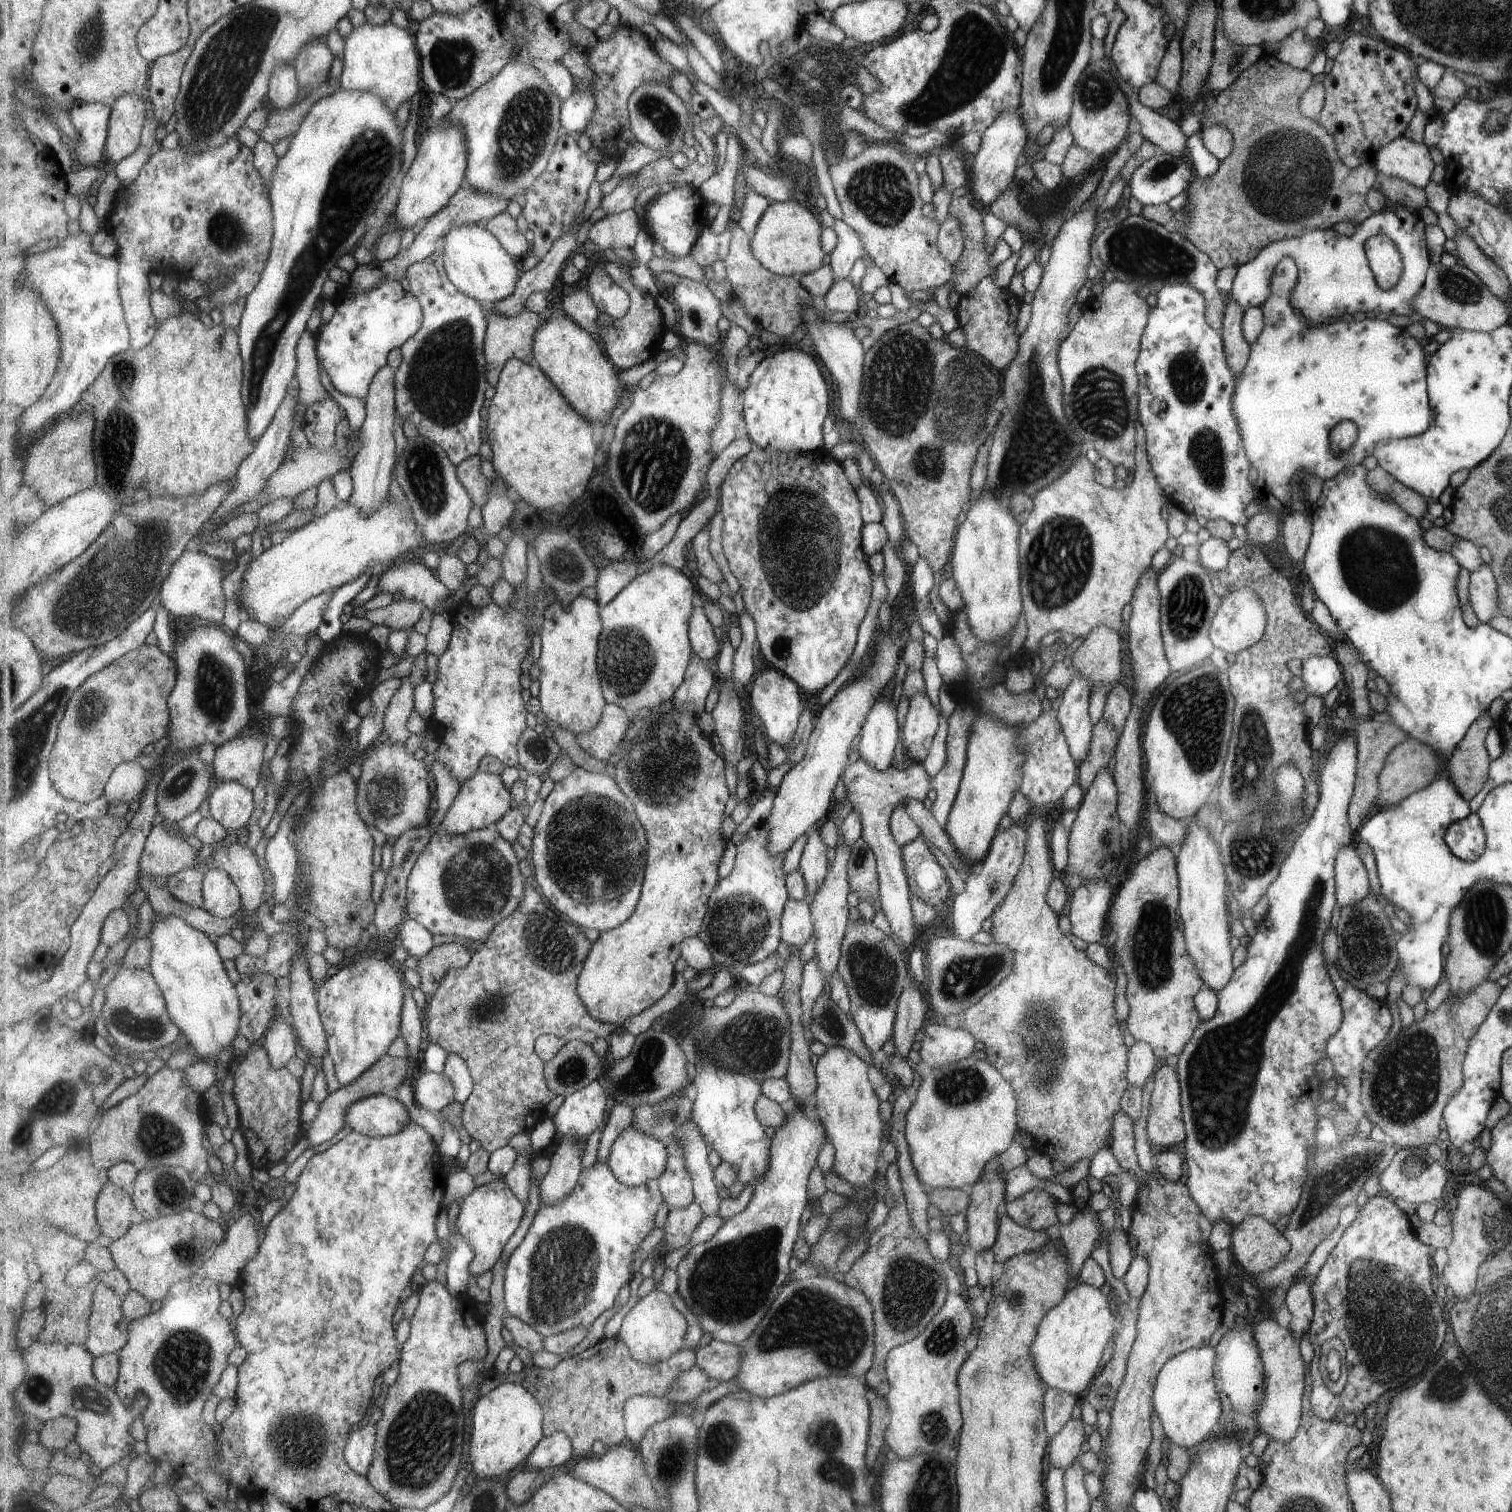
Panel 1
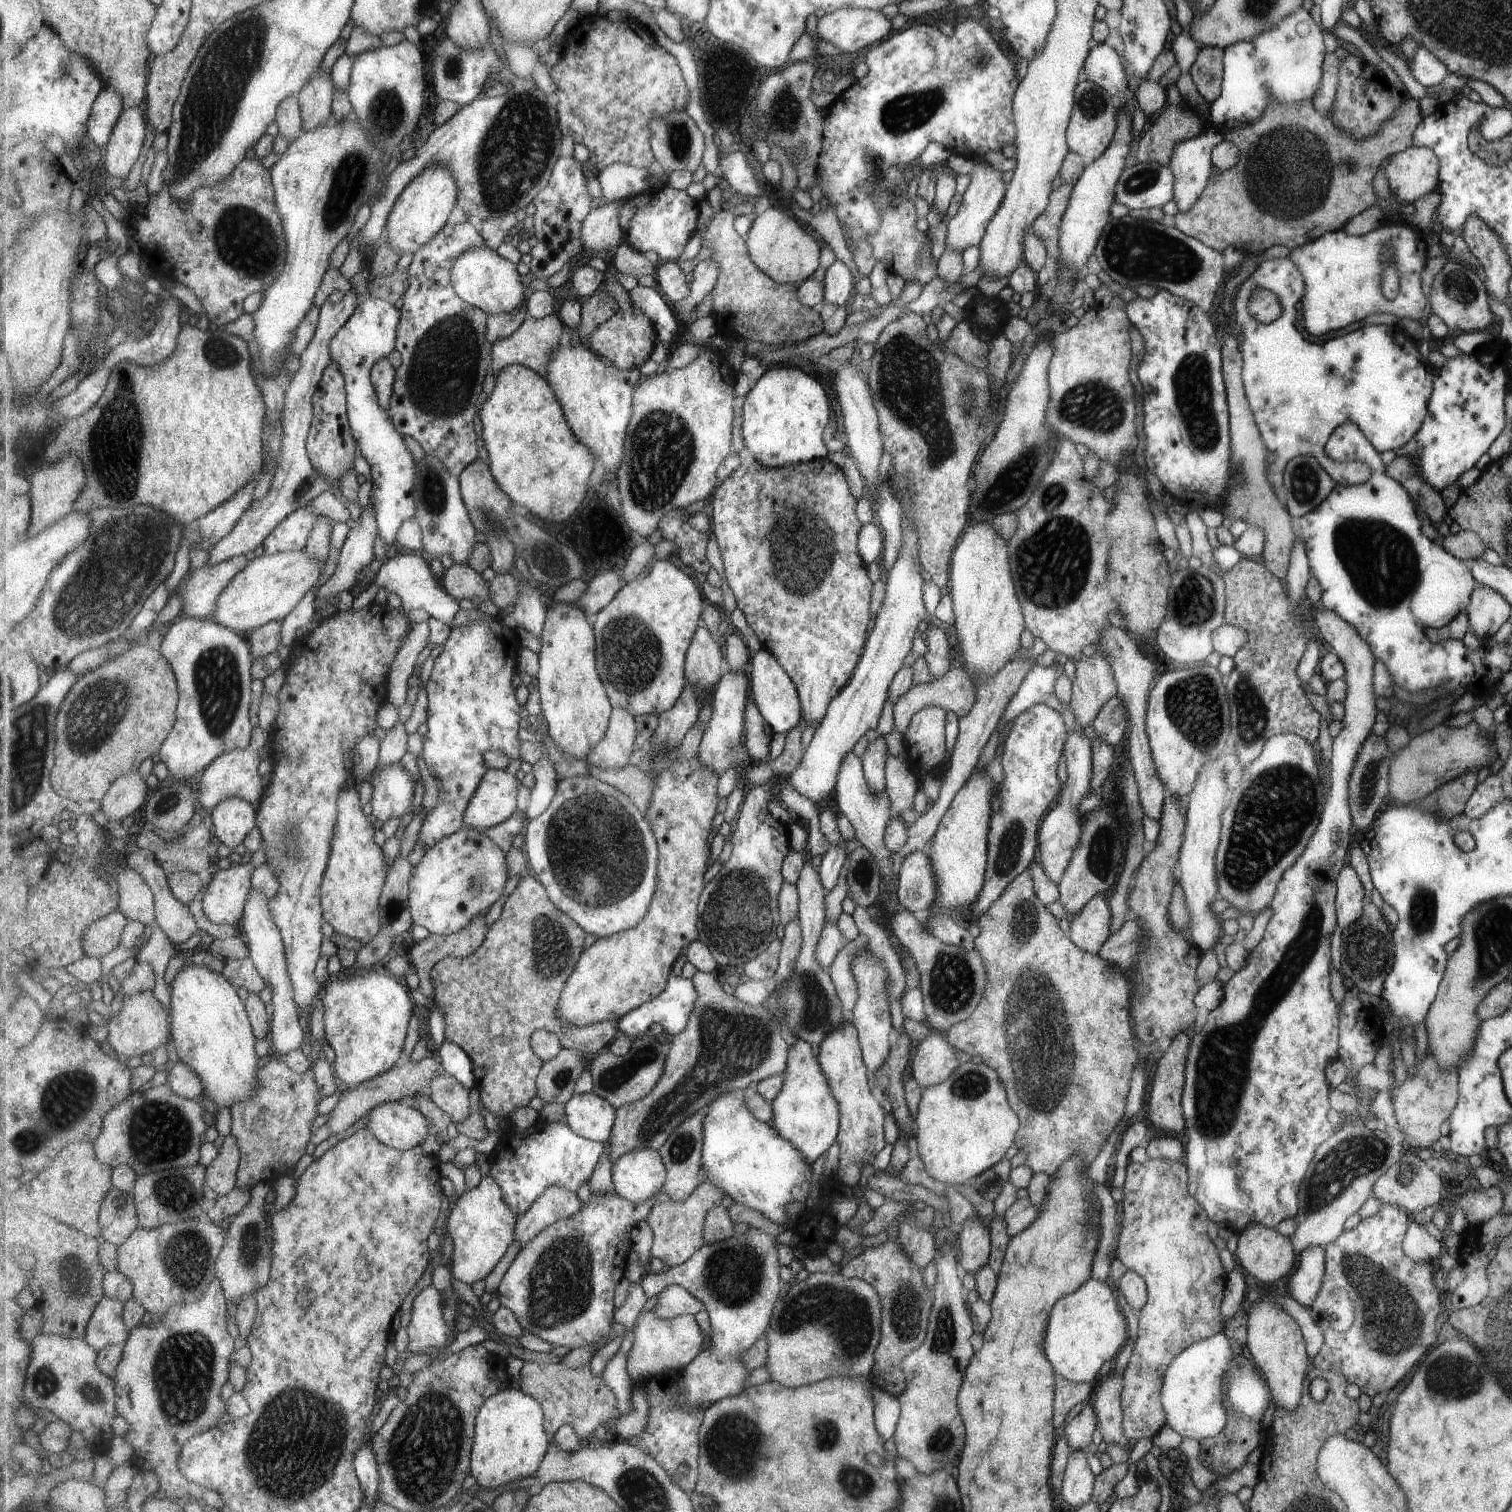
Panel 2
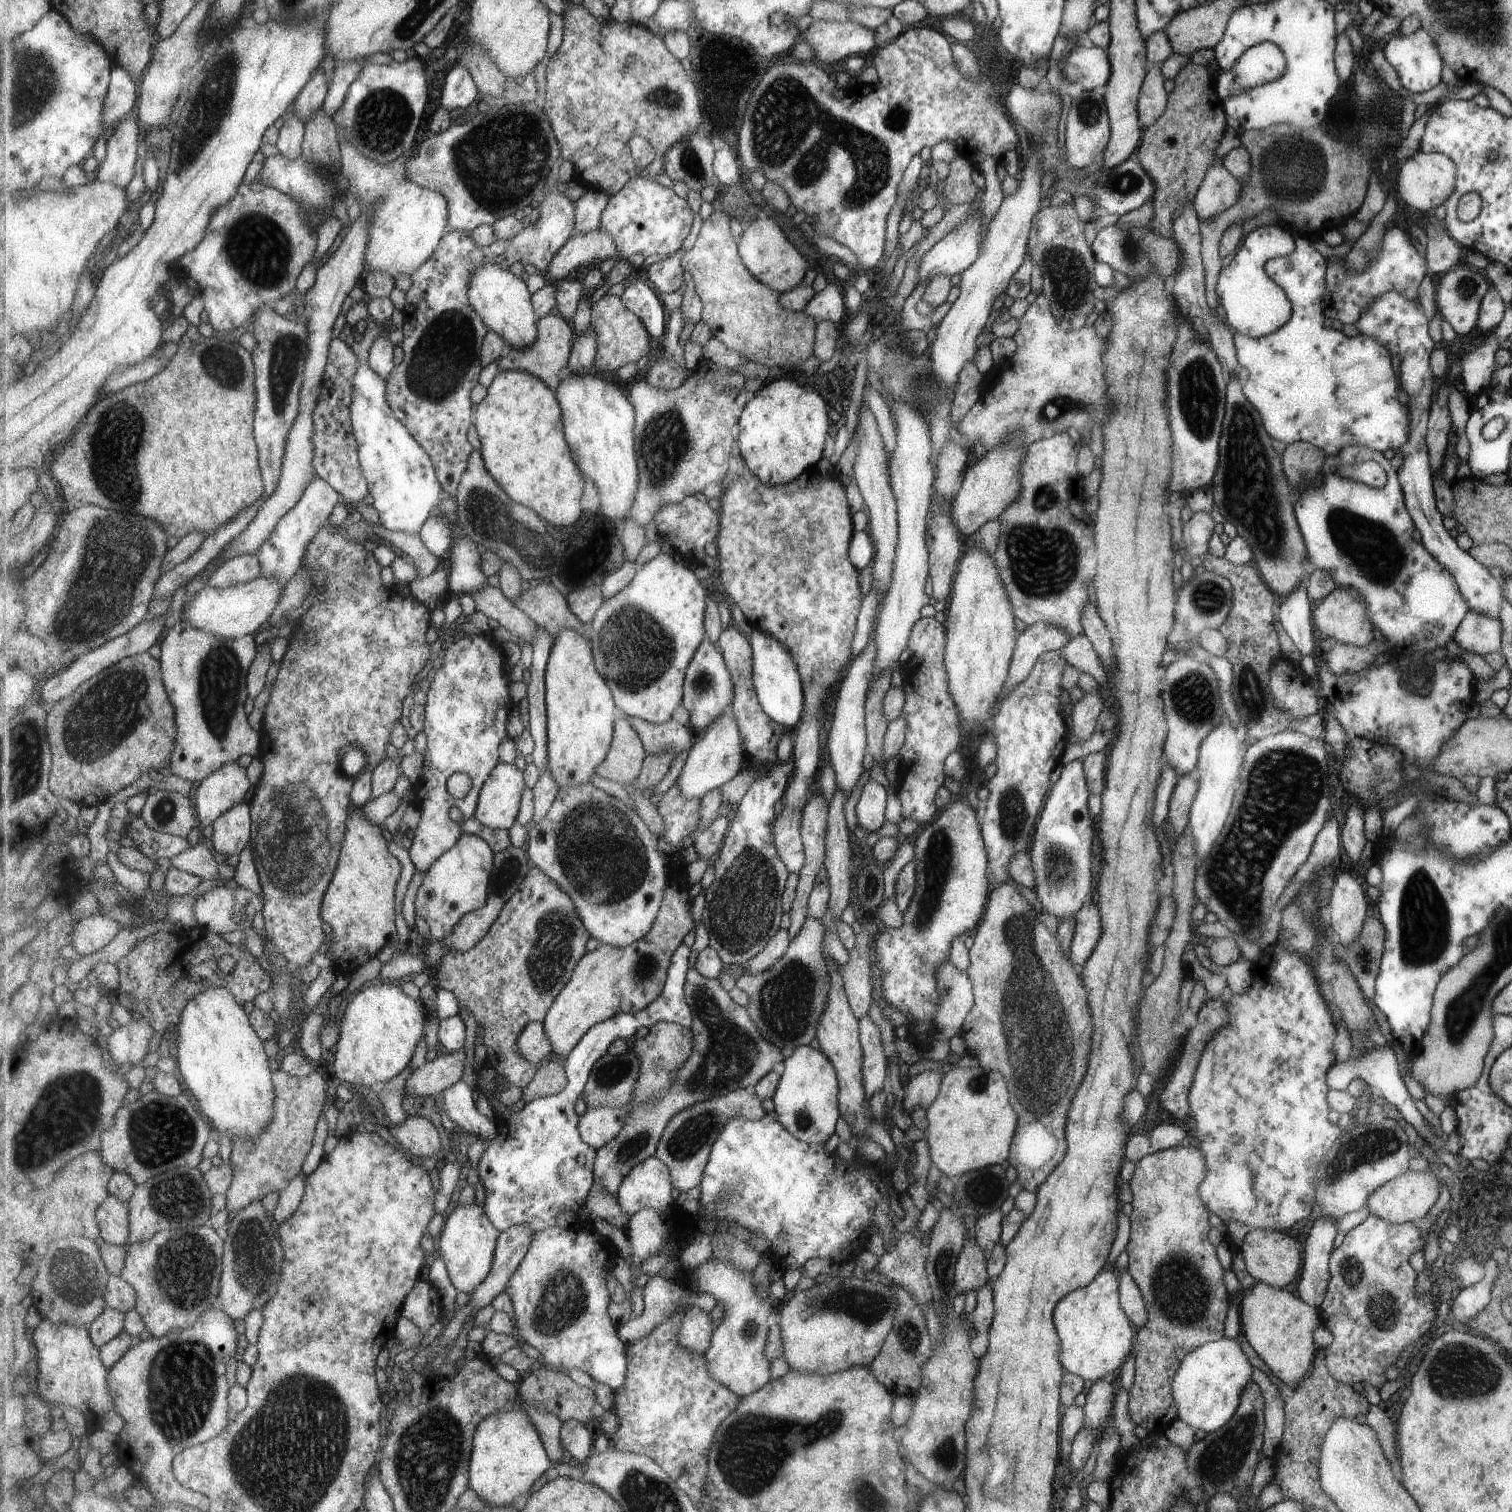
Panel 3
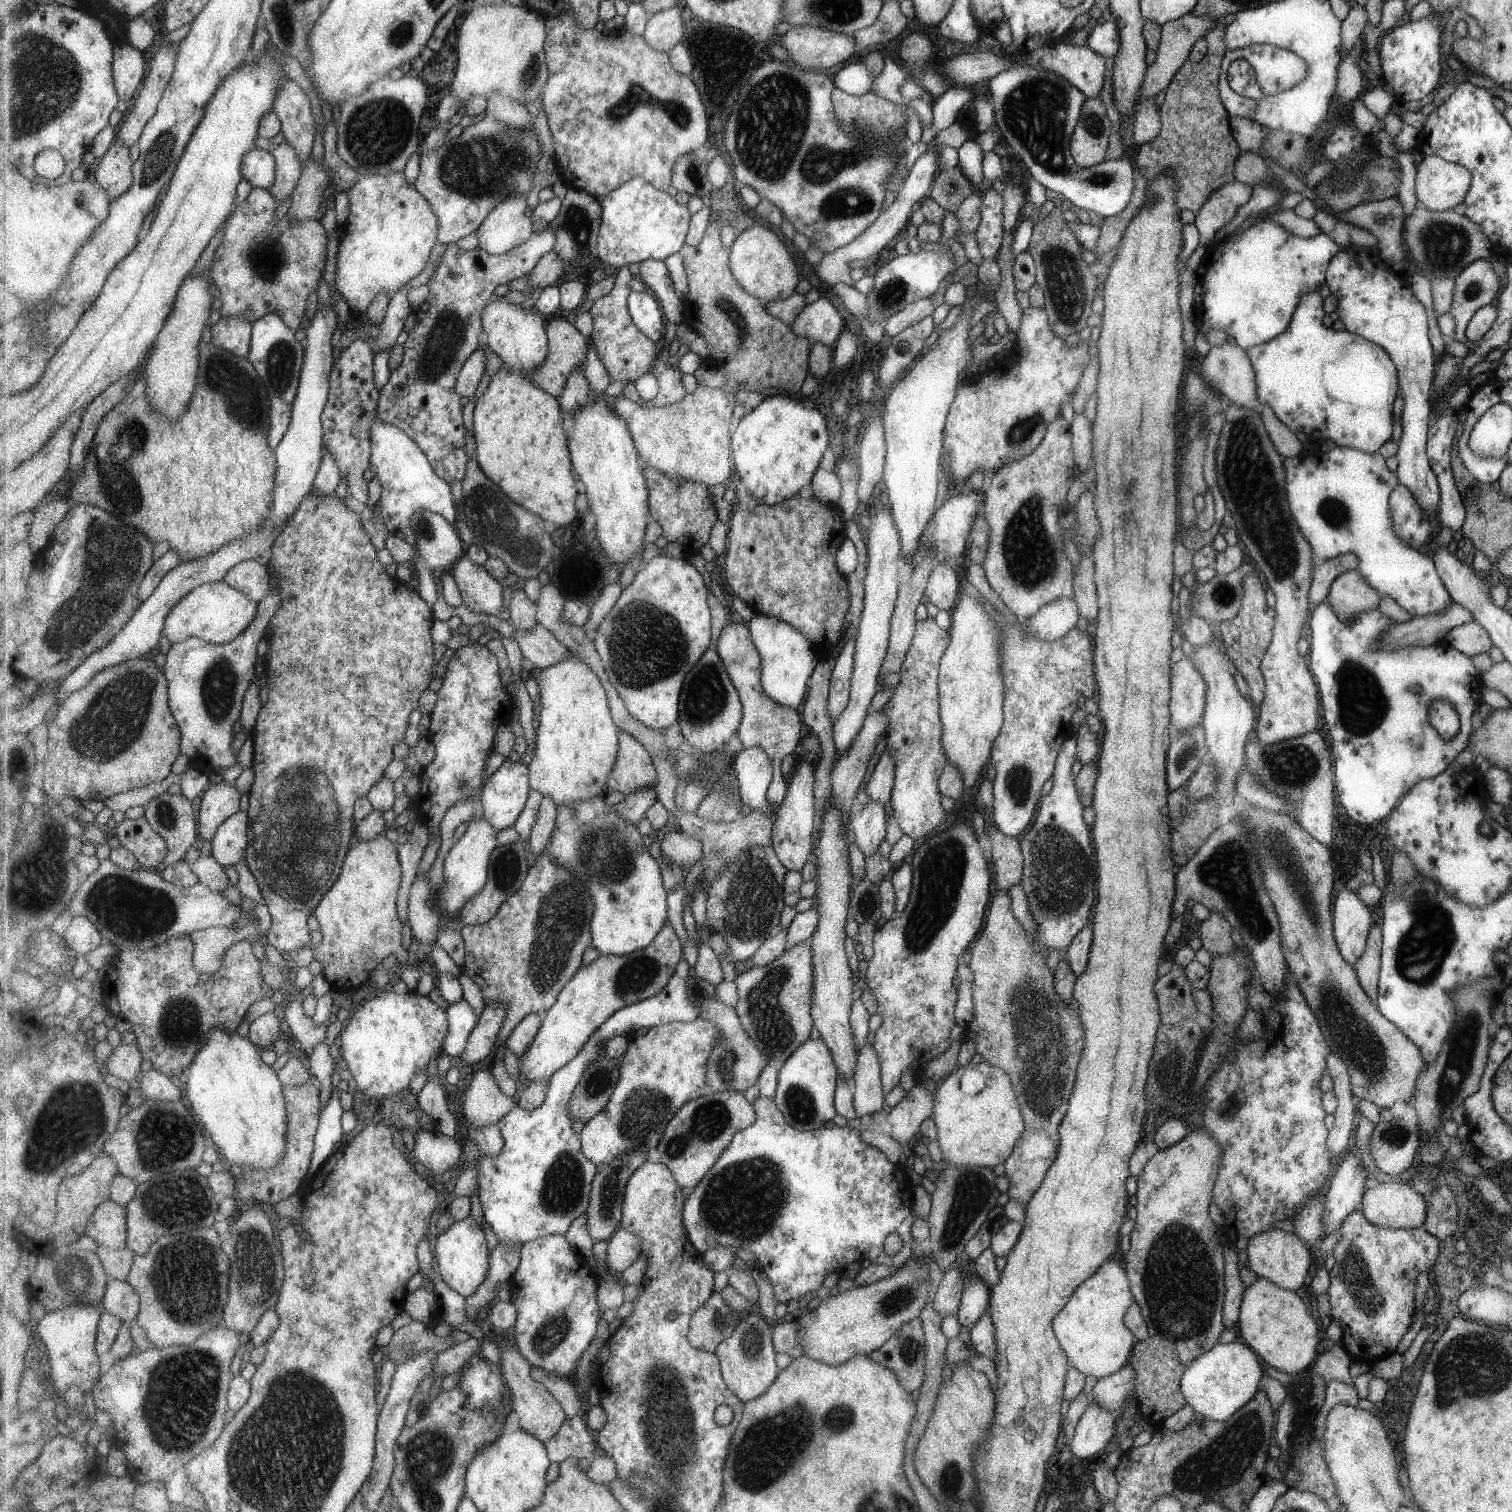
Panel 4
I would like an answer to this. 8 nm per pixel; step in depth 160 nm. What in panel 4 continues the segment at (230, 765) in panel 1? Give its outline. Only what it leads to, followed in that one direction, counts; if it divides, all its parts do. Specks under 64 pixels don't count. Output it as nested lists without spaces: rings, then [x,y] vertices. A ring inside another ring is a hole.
[[[209,783],[202,792],[199,822],[203,840],[213,841],[219,826],[239,811],[241,792],[235,784]]]

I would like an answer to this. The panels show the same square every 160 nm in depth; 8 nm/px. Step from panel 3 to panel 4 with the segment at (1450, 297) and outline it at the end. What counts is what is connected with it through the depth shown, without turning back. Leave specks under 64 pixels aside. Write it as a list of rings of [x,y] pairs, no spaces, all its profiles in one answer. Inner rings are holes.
[[[1476,258],[1454,278],[1450,314],[1454,318],[1453,339],[1467,343],[1466,324],[1477,309],[1488,305],[1499,290],[1497,276],[1485,258]]]

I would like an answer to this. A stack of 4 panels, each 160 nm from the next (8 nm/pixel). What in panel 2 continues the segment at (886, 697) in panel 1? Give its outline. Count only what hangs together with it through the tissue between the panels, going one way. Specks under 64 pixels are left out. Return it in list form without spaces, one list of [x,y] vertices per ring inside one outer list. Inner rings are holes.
[[[885,736],[876,738],[873,744],[867,744],[865,753],[862,755],[862,773],[868,789],[873,795],[878,795],[884,790],[885,759],[889,755],[883,739]]]

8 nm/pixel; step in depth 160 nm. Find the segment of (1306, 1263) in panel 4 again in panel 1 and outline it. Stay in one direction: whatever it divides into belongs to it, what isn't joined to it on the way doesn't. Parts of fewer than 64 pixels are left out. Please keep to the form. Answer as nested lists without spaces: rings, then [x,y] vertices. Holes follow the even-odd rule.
[[[1253,1215],[1233,1226],[1229,1251],[1241,1268],[1258,1275],[1279,1265],[1289,1252],[1289,1244],[1273,1224]]]

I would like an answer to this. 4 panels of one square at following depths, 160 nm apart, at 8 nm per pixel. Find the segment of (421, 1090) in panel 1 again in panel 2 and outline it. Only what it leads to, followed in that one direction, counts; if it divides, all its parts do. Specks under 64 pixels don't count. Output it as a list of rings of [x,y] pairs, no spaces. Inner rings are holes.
[[[443,1071],[431,1082],[429,1094],[433,1100],[452,1116],[452,1122],[461,1122],[471,1114],[471,1100],[469,1090],[455,1075]]]

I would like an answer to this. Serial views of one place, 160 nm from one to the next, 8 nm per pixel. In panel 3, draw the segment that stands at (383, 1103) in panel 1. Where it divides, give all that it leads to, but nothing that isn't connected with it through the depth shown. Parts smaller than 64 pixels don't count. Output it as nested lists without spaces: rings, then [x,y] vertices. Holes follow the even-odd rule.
[[[407,1116],[407,1120],[398,1126],[387,1122],[385,1124],[407,1152],[423,1158],[439,1157],[443,1138],[429,1119]]]

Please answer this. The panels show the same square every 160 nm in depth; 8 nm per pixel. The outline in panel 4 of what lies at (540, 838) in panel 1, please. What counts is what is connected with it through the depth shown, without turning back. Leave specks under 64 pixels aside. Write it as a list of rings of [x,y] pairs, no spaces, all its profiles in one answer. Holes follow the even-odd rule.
[[[601,797],[584,804],[558,806],[556,829],[545,853],[586,882],[596,902],[592,935],[594,947],[600,954],[627,956],[647,948],[668,922],[663,872],[647,847],[648,839]],[[595,816],[611,816],[611,830],[595,826]]]

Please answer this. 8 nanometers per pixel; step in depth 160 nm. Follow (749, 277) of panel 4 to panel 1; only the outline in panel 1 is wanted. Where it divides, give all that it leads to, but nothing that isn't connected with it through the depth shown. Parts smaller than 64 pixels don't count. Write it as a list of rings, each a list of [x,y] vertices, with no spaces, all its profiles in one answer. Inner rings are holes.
[[[773,201],[763,214],[756,232],[752,235],[752,247],[757,260],[778,275],[802,276],[821,266],[824,252],[819,246],[819,222],[817,218],[797,202]]]

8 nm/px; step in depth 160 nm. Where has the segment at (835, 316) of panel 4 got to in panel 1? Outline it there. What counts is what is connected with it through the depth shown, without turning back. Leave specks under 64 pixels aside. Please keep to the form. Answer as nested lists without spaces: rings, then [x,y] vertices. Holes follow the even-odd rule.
[[[835,219],[830,227],[836,234],[835,248],[830,252],[830,267],[834,283],[847,278],[851,266],[857,258],[867,255],[858,234],[841,219]]]

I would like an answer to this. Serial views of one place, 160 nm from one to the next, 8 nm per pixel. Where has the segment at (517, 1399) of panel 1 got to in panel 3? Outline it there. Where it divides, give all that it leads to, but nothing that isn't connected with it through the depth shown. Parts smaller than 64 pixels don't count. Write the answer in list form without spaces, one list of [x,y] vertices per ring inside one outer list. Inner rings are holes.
[[[520,1401],[513,1410],[503,1410],[487,1416],[474,1439],[474,1450],[470,1466],[470,1485],[480,1500],[492,1506],[522,1504],[533,1484],[553,1466],[545,1452],[535,1422],[529,1418],[527,1407]]]

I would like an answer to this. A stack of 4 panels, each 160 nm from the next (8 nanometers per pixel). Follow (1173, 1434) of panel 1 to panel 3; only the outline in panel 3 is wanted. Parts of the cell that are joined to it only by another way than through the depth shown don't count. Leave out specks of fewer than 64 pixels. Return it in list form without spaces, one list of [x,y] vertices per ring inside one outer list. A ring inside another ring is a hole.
[[[1222,1337],[1193,1348],[1183,1356],[1172,1379],[1171,1394],[1176,1419],[1194,1431],[1199,1429],[1205,1434],[1220,1429],[1236,1413],[1241,1390],[1250,1380],[1251,1368],[1235,1339]]]

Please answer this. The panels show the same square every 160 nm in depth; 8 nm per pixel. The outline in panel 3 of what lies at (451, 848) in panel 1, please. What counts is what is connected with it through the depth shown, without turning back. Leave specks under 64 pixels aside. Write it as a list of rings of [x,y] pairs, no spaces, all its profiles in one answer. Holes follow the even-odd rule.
[[[464,834],[456,846],[445,852],[436,864],[423,874],[422,884],[417,890],[415,910],[429,926],[429,939],[441,942],[451,937],[455,926],[465,914],[487,904],[495,858],[496,853],[489,842],[475,834]]]

